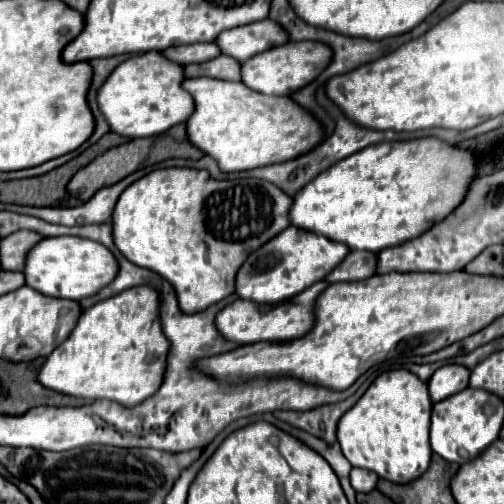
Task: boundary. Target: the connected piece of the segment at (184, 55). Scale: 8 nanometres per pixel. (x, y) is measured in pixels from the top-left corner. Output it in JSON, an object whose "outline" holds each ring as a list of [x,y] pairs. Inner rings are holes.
{"outline":[[[196,43],[196,45],[180,45],[180,47],[168,47],[162,53],[166,59],[178,63],[178,65],[190,65],[190,63],[204,63],[218,55],[218,47],[214,43]]]}

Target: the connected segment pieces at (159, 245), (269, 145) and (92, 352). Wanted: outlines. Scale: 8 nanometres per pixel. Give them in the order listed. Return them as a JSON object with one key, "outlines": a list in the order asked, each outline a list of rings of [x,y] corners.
{"outlines":[[[[170,167],[170,169],[154,169],[152,173],[144,175],[142,179],[138,179],[136,183],[132,183],[118,199],[114,213],[112,213],[112,237],[114,237],[114,245],[120,249],[120,253],[134,265],[144,267],[148,271],[158,273],[162,279],[166,279],[172,289],[176,291],[178,297],[178,307],[182,313],[198,313],[214,303],[218,303],[220,299],[228,297],[232,293],[232,279],[236,277],[236,271],[240,269],[240,265],[244,263],[244,259],[256,251],[258,247],[262,247],[264,243],[268,243],[272,237],[276,237],[280,231],[284,231],[288,227],[288,203],[292,203],[292,197],[284,195],[284,191],[280,191],[276,185],[272,183],[264,183],[262,179],[240,179],[240,181],[216,181],[208,175],[208,171],[196,171],[196,169],[180,169],[180,167]]],[[[184,79],[182,87],[194,99],[194,113],[186,121],[188,141],[204,155],[216,159],[220,171],[248,171],[294,159],[322,139],[320,123],[290,97],[268,97],[248,91],[236,81]]],[[[138,285],[82,311],[68,339],[46,357],[36,379],[42,387],[64,395],[110,399],[134,407],[160,387],[164,351],[168,351],[168,339],[156,323],[156,291]]]]}

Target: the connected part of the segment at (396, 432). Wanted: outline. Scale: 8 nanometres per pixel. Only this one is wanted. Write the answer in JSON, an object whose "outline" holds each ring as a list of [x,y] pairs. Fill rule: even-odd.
{"outline":[[[406,369],[382,373],[338,423],[338,443],[352,467],[374,471],[392,483],[410,483],[430,465],[428,441],[432,401],[428,385]]]}

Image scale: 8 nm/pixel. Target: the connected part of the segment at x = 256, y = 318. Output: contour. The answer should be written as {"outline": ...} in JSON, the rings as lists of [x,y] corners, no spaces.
{"outline":[[[320,281],[312,287],[308,287],[306,291],[302,291],[300,295],[296,295],[284,303],[276,303],[272,307],[256,307],[256,303],[244,303],[242,299],[238,299],[238,301],[226,305],[216,315],[216,329],[220,331],[220,335],[224,339],[240,343],[240,345],[258,343],[258,341],[298,339],[312,329],[312,325],[314,325],[314,301],[326,287],[328,287],[328,283]]]}

